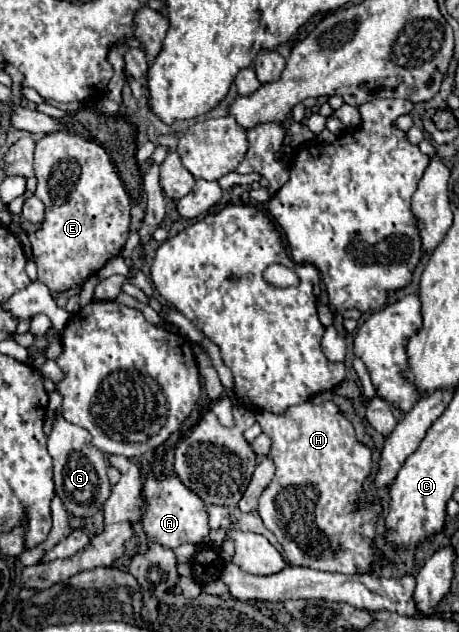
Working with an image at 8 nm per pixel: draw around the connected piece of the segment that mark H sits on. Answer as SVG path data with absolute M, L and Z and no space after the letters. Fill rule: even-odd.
M306 401L302 405L292 405L284 413L258 411L256 421L262 431L272 439L270 455L280 455L280 469L276 469L276 477L266 487L260 497L258 513L264 525L276 535L280 541L286 559L292 567L310 567L330 573L370 573L370 567L386 567L390 561L386 555L374 545L376 525L382 517L382 503L366 501L358 509L356 501L364 497L364 483L372 473L372 451L368 445L356 439L352 423L340 413L336 403L312 403Z

